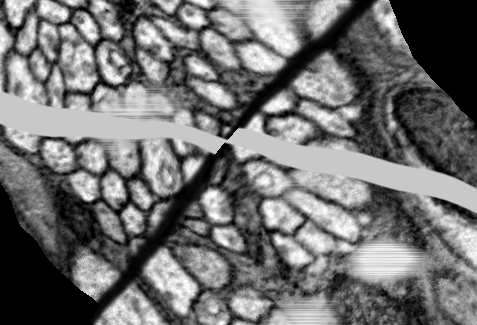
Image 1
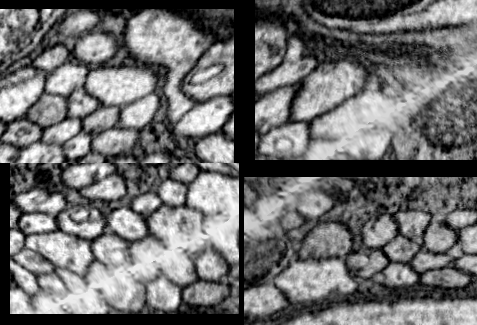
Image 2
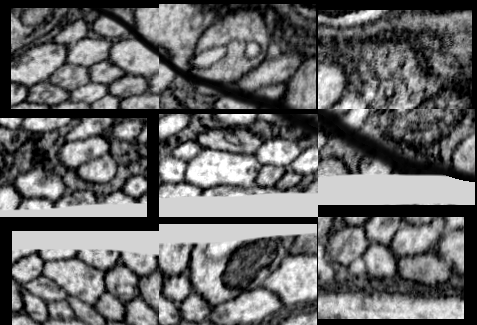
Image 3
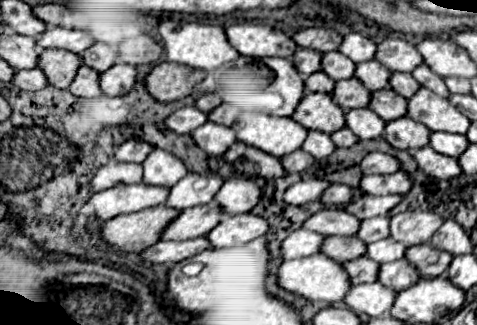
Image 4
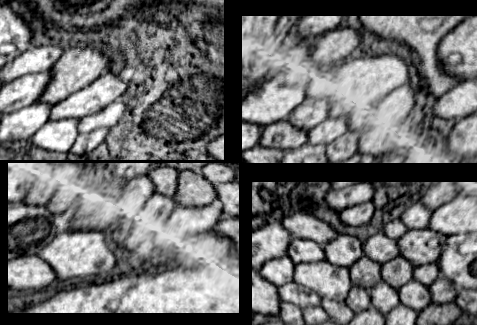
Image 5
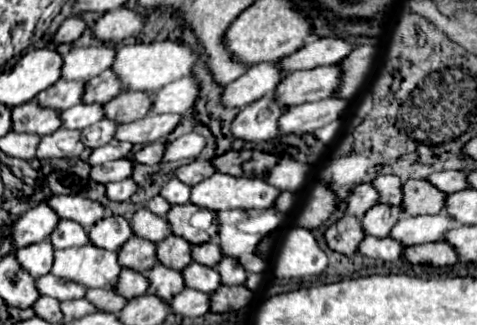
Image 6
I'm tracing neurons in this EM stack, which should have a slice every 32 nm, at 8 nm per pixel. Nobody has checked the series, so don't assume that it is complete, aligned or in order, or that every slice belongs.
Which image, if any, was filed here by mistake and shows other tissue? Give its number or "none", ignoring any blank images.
none

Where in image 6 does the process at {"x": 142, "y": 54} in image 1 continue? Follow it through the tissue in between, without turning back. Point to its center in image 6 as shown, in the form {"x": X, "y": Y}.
{"x": 117, "y": 191}

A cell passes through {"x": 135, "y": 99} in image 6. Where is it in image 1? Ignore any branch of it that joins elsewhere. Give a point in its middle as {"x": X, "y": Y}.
{"x": 230, "y": 25}

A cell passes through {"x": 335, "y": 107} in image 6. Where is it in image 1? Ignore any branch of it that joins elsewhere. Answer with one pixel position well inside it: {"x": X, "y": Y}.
{"x": 262, "y": 178}

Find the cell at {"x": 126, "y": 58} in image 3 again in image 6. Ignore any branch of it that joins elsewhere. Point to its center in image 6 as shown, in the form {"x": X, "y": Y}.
{"x": 148, "y": 67}

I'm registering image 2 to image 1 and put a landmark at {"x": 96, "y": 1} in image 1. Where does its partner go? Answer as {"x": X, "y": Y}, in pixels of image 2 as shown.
{"x": 20, "y": 202}

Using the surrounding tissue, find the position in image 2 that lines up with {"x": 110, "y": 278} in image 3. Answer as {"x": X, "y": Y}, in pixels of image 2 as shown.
{"x": 99, "y": 246}

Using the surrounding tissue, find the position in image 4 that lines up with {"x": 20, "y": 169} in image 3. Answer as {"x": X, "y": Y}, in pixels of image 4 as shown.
{"x": 455, "y": 181}

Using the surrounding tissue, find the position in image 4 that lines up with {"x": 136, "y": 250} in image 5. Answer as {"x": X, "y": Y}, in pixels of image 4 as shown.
{"x": 136, "y": 32}

